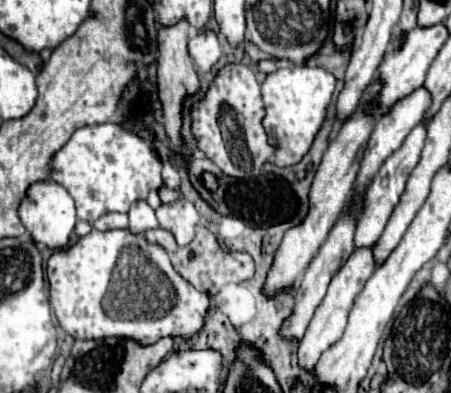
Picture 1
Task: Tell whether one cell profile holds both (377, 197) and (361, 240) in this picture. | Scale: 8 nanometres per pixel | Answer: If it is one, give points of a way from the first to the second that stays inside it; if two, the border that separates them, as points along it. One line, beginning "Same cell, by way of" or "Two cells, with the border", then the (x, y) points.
Same cell, by way of (371, 219)

